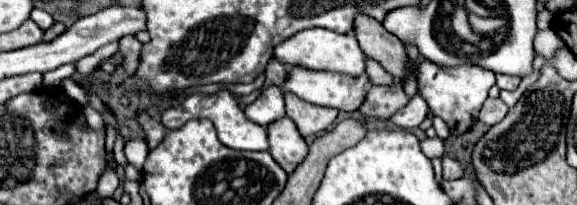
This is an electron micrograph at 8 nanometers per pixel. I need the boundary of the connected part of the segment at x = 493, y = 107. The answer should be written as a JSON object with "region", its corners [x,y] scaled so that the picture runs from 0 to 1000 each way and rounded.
{"region":[[[846,478],[832,537],[832,595],[839,595],[842,615],[853,615],[860,595],[867,595],[880,546],[880,517],[867,488],[867,478]]]}

